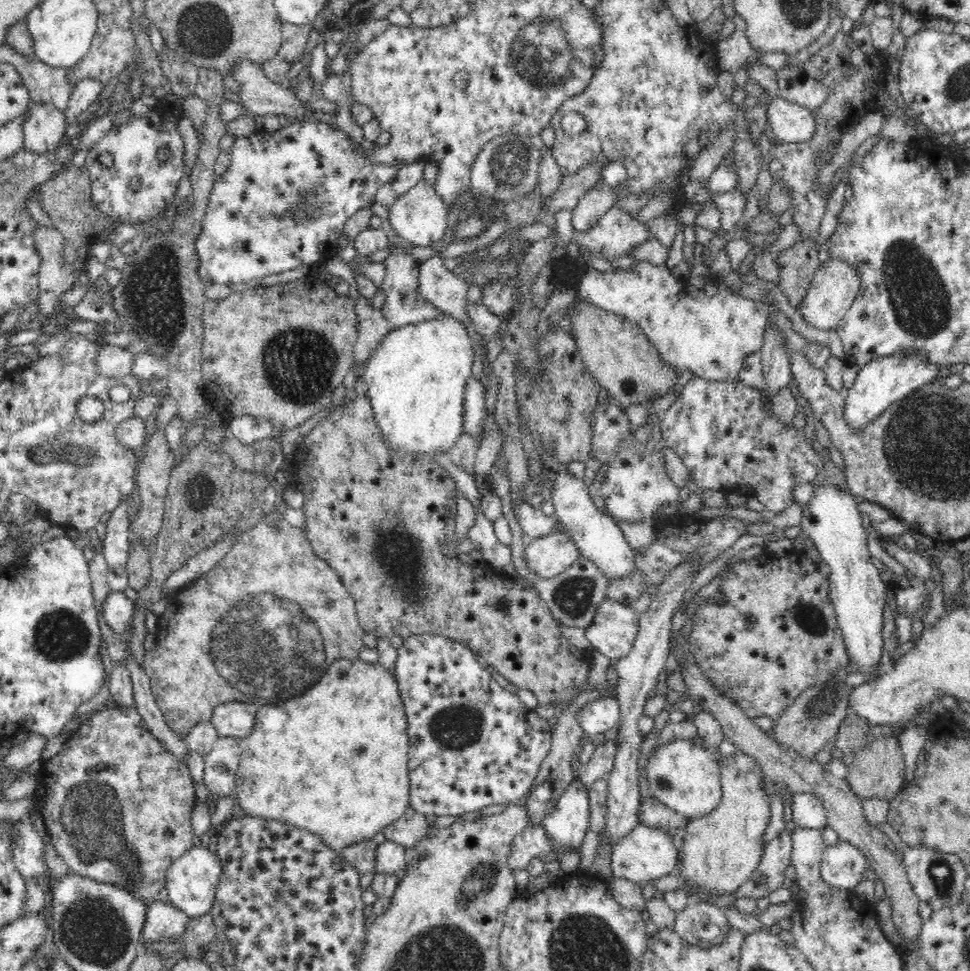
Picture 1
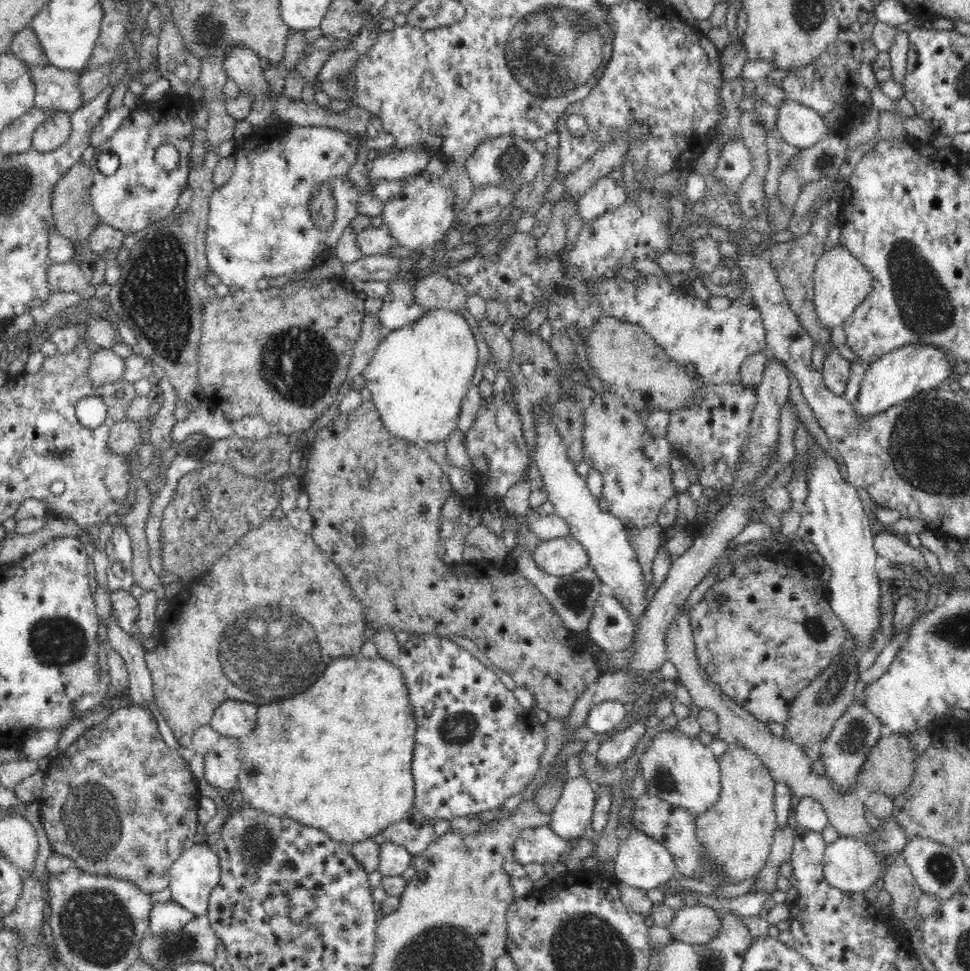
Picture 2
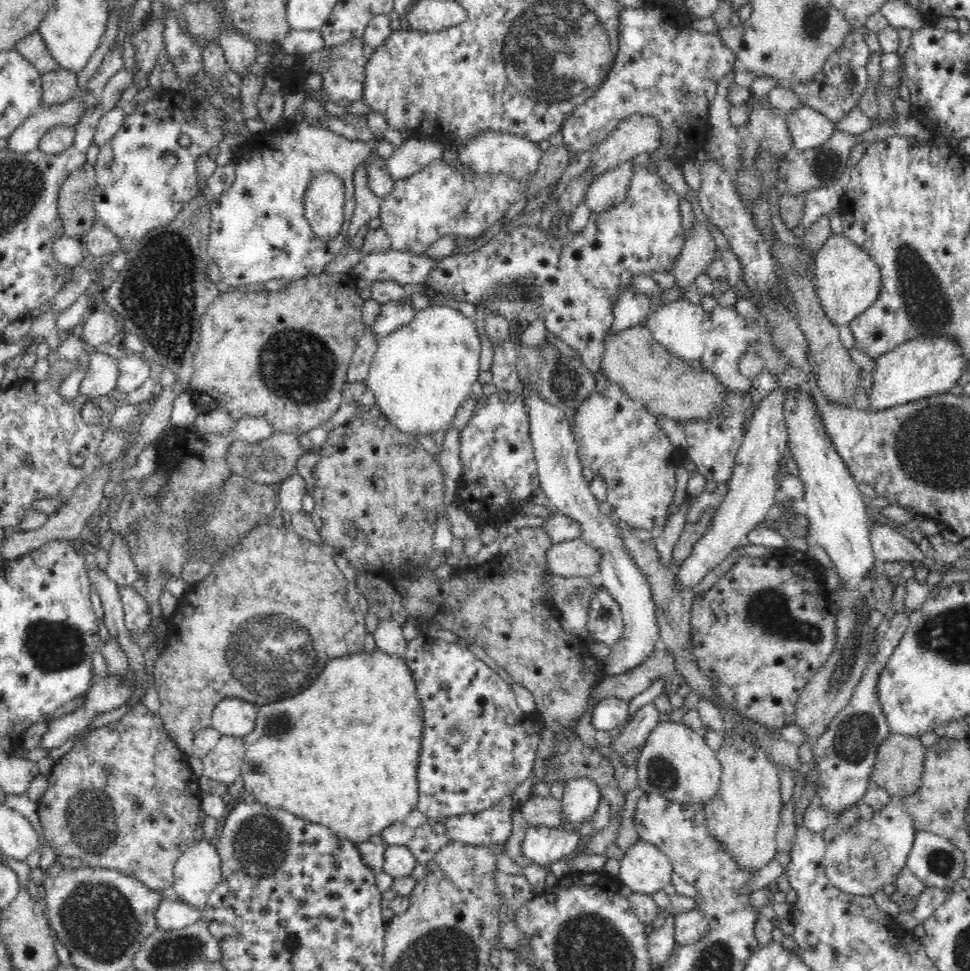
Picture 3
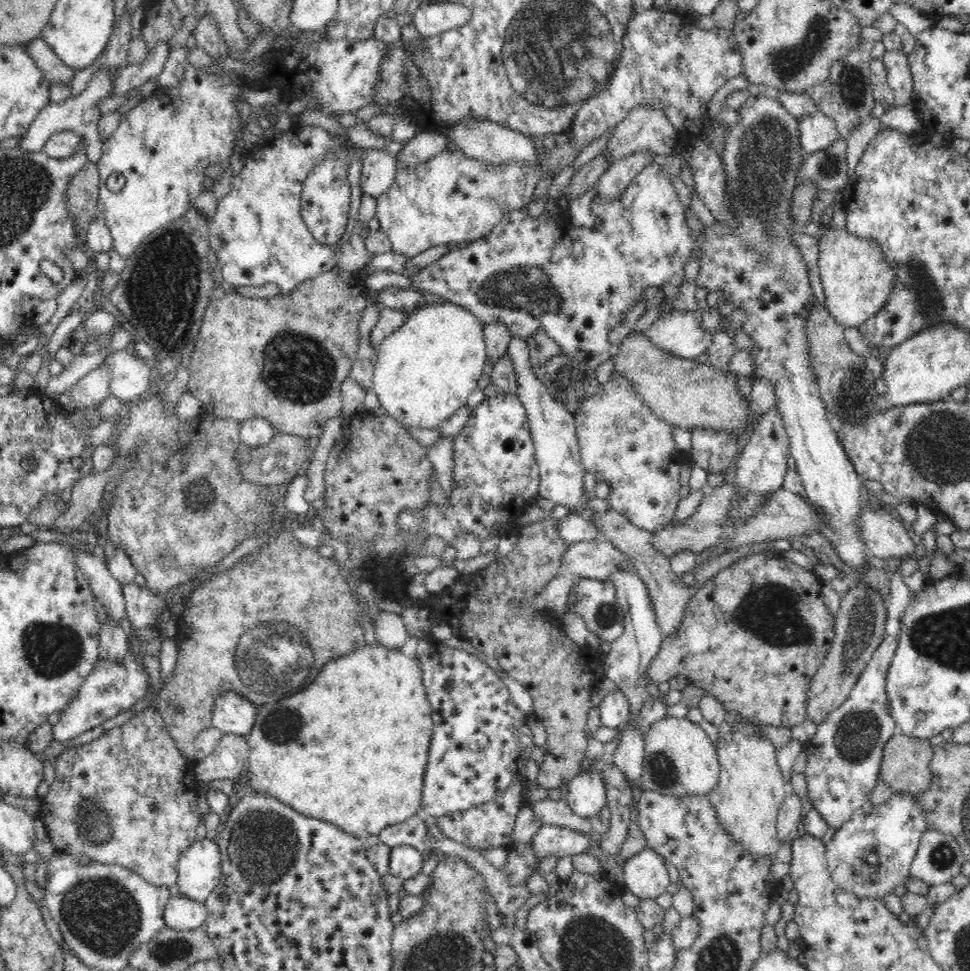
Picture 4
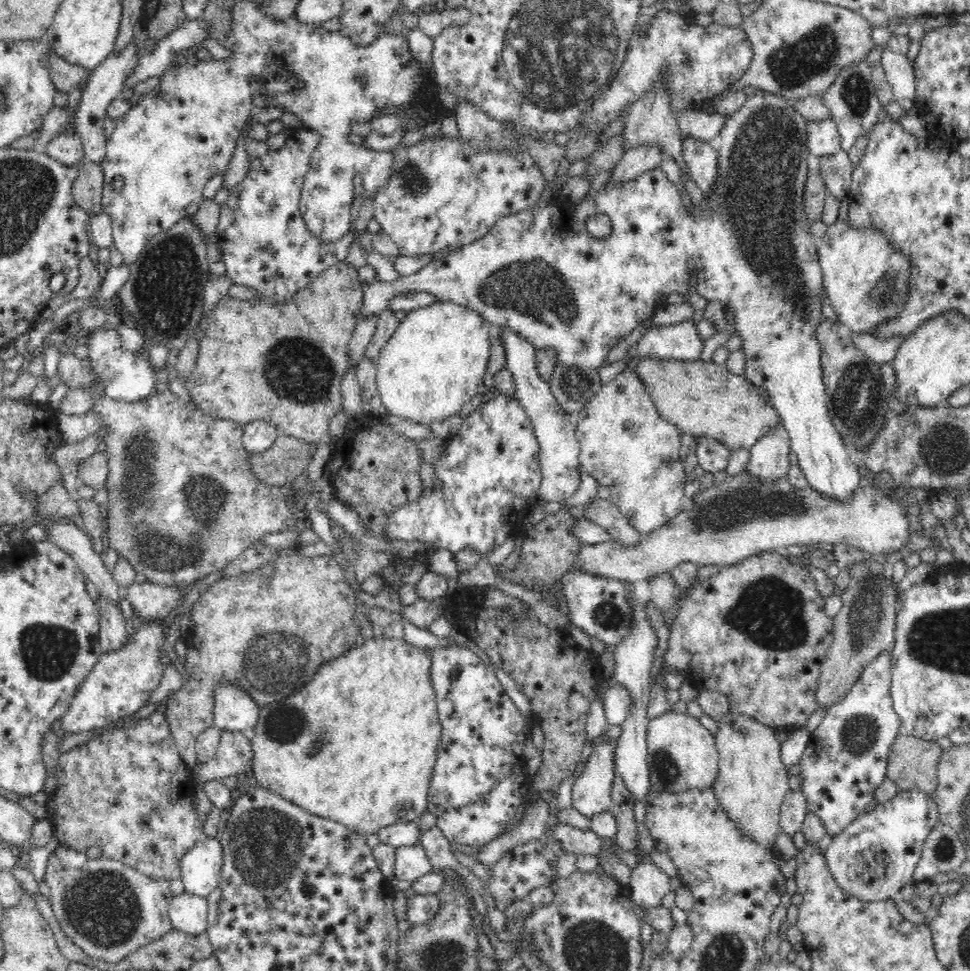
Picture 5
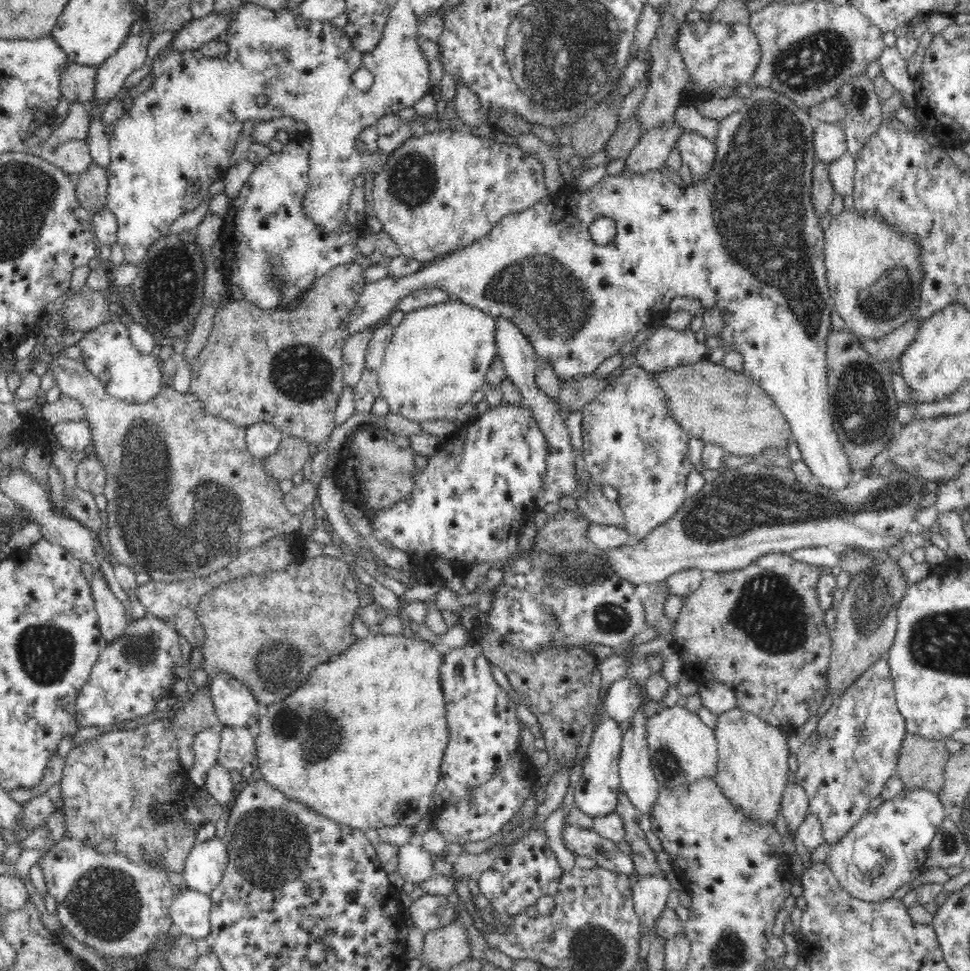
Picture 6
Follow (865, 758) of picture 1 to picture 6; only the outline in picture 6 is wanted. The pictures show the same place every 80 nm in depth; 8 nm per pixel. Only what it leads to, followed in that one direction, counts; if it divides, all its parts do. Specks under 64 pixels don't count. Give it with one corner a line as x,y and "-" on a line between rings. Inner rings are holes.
911,733
904,739
894,776
902,780
908,790
924,788
937,793
943,787
943,768
951,755
946,742

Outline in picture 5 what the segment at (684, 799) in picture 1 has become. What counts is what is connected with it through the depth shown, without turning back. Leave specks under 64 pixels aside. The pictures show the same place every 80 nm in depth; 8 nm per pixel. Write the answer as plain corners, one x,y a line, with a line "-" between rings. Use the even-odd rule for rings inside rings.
672,710
663,713
649,721
647,742
651,790
678,793
713,786
719,772
716,740
698,719

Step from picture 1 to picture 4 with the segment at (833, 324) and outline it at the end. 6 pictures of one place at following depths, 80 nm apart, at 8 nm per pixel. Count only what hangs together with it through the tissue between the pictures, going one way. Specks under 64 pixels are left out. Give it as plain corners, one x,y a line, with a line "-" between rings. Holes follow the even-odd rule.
831,226
818,240
818,244
820,249
818,267
820,267
820,280
824,290
825,308
842,327
858,328
869,316
876,314
886,304
890,291
895,285
896,267
886,261
877,242
850,235
846,228

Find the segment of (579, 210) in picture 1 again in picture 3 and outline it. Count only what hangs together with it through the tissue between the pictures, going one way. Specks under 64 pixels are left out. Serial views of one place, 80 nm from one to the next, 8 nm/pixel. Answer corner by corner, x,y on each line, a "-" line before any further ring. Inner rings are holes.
632,161
622,162
620,166
594,178
583,201
590,213
608,211
625,200
635,173
632,169

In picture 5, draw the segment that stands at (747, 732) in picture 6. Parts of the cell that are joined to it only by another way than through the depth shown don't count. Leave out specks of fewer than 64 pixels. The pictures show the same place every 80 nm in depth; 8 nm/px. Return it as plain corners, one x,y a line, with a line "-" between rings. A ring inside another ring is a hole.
730,712
719,721
719,732
715,737
718,750
719,772
712,789
720,807
728,813
728,817
735,822
739,831
748,838
755,840
762,848
772,849
776,845
778,836
779,815
786,793
790,790
788,779
790,775
782,762
782,744
777,739
774,727
750,720
740,713

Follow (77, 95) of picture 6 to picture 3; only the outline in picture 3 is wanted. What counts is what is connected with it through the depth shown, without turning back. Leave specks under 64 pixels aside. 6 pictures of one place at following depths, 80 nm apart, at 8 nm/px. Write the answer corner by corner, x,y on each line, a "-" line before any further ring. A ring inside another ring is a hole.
37,30
20,39
15,49
42,74
60,68

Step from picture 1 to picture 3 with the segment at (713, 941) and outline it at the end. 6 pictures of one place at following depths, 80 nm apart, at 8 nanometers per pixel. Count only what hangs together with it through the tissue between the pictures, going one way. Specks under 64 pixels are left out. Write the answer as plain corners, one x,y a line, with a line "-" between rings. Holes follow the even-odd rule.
698,906
694,910
684,911
675,916
675,939
678,947
689,946
702,940
708,932
708,921
704,911

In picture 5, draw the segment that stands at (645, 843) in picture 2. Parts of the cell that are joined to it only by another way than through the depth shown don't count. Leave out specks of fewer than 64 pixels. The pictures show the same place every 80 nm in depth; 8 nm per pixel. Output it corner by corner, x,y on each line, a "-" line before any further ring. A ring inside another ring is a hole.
648,856
643,861
638,860
636,868
631,870
630,880
627,889
643,912
662,905
662,897
670,892
670,877

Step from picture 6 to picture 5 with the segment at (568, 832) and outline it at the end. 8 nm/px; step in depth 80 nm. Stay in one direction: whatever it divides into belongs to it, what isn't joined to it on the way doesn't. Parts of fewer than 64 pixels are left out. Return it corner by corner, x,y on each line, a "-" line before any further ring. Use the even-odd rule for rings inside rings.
558,823
553,826
551,836
560,843
562,848
570,853
576,855
591,854
596,857
600,854
602,837
592,830
583,831
568,824

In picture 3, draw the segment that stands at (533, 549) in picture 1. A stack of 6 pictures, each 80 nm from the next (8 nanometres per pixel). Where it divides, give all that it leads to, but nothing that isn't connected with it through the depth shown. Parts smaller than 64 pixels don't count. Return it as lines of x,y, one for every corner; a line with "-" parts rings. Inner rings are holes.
580,537
553,542
546,553
547,570
561,577
583,576
598,578
601,554

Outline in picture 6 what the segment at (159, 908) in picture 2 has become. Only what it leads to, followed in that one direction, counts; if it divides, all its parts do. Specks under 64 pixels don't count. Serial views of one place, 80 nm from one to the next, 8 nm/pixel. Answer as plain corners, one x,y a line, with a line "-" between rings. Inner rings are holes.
187,888
174,897
169,911
173,924
182,933
195,938
209,938
211,933
209,894

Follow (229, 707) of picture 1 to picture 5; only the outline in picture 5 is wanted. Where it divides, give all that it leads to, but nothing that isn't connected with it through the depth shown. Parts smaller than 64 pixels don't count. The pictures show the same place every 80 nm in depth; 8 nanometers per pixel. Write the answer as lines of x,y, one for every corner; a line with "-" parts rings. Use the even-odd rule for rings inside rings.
221,685
215,691
213,726
222,731
242,732
255,728
260,714
259,705
241,687

